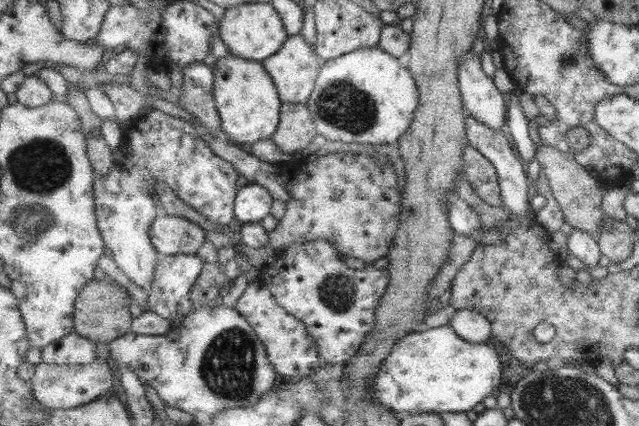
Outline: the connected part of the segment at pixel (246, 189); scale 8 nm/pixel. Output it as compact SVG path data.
M247 183L236 195L236 225L263 221L271 213L275 198L263 185Z

